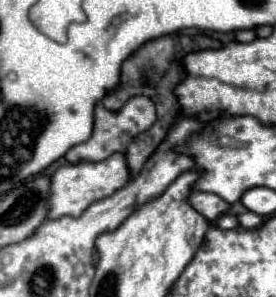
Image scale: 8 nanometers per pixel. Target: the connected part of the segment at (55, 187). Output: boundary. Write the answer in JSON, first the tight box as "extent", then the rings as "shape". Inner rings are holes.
{"extent":[48,154,130,220],"shape":[[[114,154],[102,162],[80,162],[64,164],[50,178],[50,196],[48,196],[48,220],[60,216],[80,216],[92,202],[112,196],[116,190],[126,186],[130,178],[124,154]]]}

